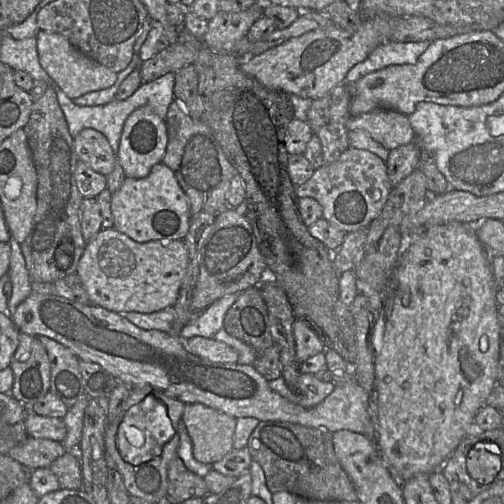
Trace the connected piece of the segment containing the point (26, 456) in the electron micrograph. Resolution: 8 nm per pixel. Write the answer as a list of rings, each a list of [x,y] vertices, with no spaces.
[[[28,437],[22,444],[12,448],[7,455],[32,470],[49,467],[66,453],[62,443],[49,439]]]

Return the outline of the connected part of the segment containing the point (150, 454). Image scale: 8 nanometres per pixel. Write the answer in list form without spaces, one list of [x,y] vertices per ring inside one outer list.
[[[154,391],[153,395],[147,396],[143,401],[131,407],[125,414],[122,422],[118,427],[117,442],[118,451],[121,457],[132,465],[139,465],[161,455],[164,445],[177,433],[176,428],[168,413],[168,407],[159,398],[160,391]]]

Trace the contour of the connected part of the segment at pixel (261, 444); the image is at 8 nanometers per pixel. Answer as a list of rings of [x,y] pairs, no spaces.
[[[260,421],[247,448],[263,469],[269,491],[289,492],[308,500],[358,501],[356,489],[334,450],[333,433],[283,421]]]

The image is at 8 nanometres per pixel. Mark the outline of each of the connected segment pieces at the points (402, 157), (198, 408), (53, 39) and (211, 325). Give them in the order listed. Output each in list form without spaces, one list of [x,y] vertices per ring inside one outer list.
[[[415,141],[389,151],[385,162],[392,187],[397,186],[419,166],[421,148]]]
[[[189,403],[182,421],[197,461],[213,465],[233,449],[236,418],[200,403]]]
[[[40,30],[36,39],[40,65],[71,100],[90,92],[107,89],[116,82],[117,73],[80,52],[61,34]]]
[[[235,292],[225,295],[199,315],[193,316],[183,327],[180,337],[183,340],[196,336],[214,338],[217,332],[224,329],[226,313],[241,294],[242,292]]]

